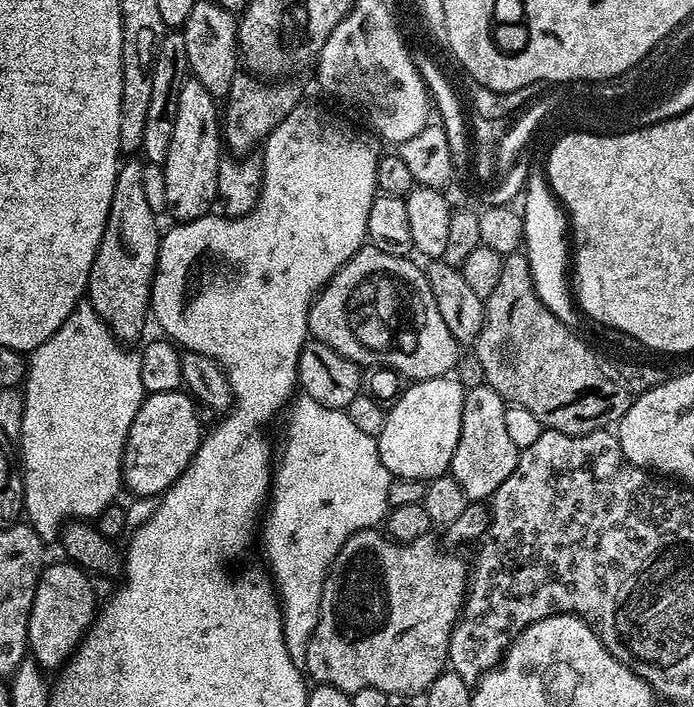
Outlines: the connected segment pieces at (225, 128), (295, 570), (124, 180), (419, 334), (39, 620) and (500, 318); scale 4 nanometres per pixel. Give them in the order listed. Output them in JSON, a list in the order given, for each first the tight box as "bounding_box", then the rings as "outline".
[{"bounding_box":[222,74,302,153],"outline":[[[238,74],[230,86],[226,103],[222,108],[222,140],[229,153],[248,152],[252,147],[263,145],[268,135],[279,126],[282,118],[301,103],[302,96],[296,88],[263,88],[259,79],[248,74]]]},{"bounding_box":[258,394,394,666],"outline":[[[300,394],[291,401],[290,407],[286,412],[287,416],[288,429],[284,432],[284,449],[281,452],[279,449],[278,452],[278,463],[275,465],[272,478],[272,490],[266,501],[266,511],[262,516],[262,527],[258,532],[258,544],[259,547],[260,544],[264,547],[264,552],[268,555],[266,564],[270,569],[270,575],[276,585],[276,594],[280,602],[280,613],[284,619],[286,650],[290,650],[290,658],[295,664],[303,666],[306,662],[306,650],[310,646],[310,638],[314,634],[314,626],[318,626],[318,614],[322,606],[322,586],[326,582],[330,566],[334,562],[338,550],[342,550],[346,538],[350,538],[358,530],[362,530],[363,528],[376,528],[379,525],[379,520],[381,523],[387,517],[390,511],[390,505],[388,503],[390,482],[394,477],[391,472],[386,470],[386,466],[382,462],[380,451],[376,445],[377,437],[371,436],[370,434],[362,434],[362,430],[355,428],[354,422],[350,422],[347,411],[339,408],[327,408],[326,406],[322,406],[322,402],[314,402],[314,398]]]},{"bounding_box":[86,159,162,342],"outline":[[[125,159],[116,170],[110,214],[86,289],[87,303],[121,342],[138,339],[144,332],[144,323],[150,320],[152,279],[156,273],[162,235],[161,229],[156,229],[157,213],[150,210],[146,194],[142,191],[144,164],[137,160]]]},{"bounding_box":[308,246,462,382],"outline":[[[371,246],[357,250],[316,293],[316,299],[308,309],[308,330],[311,339],[338,350],[338,354],[358,365],[393,368],[412,382],[449,375],[462,352],[454,334],[450,334],[446,327],[438,302],[434,302],[427,271],[419,268],[408,256],[382,254],[382,250]]]},{"bounding_box":[28,563,98,670],"outline":[[[49,563],[40,573],[28,619],[28,652],[44,670],[59,670],[68,663],[69,656],[80,645],[98,611],[96,592],[88,581],[89,573],[79,564],[63,563]]]},{"bounding_box":[474,251,634,436],"outline":[[[518,251],[504,257],[498,286],[494,286],[494,294],[484,301],[484,325],[474,345],[476,360],[484,371],[483,379],[508,404],[526,406],[526,410],[531,410],[545,429],[571,436],[585,436],[588,432],[599,432],[619,422],[632,405],[634,396],[629,385],[625,381],[623,384],[588,349],[587,342],[579,340],[574,333],[571,327],[564,325],[550,312],[536,293],[527,255]]]}]

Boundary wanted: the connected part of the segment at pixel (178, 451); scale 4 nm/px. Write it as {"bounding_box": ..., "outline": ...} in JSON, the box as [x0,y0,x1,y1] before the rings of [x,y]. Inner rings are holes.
{"bounding_box":[120,391,202,497],"outline":[[[187,391],[149,392],[145,395],[138,414],[134,414],[134,422],[130,422],[130,434],[126,438],[122,466],[120,467],[123,487],[127,491],[129,488],[133,497],[159,497],[184,473],[186,466],[190,466],[194,454],[200,449],[202,439],[199,414],[201,415],[196,401],[188,395]]]}

